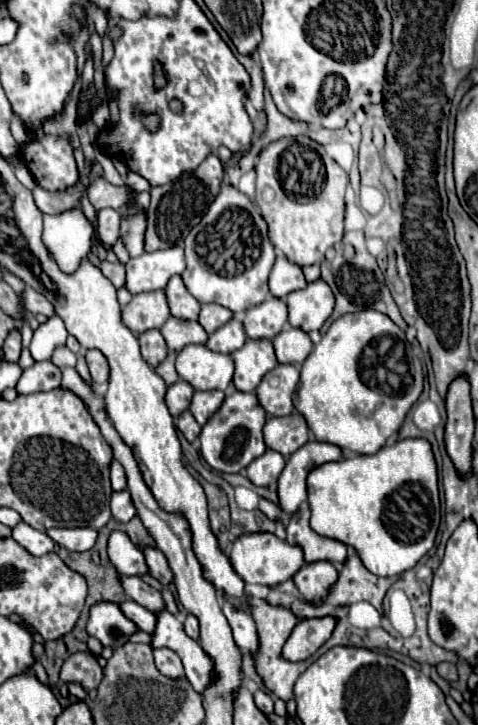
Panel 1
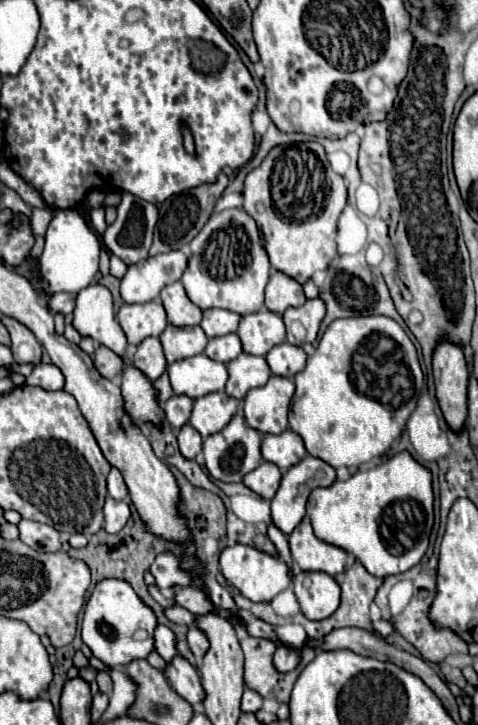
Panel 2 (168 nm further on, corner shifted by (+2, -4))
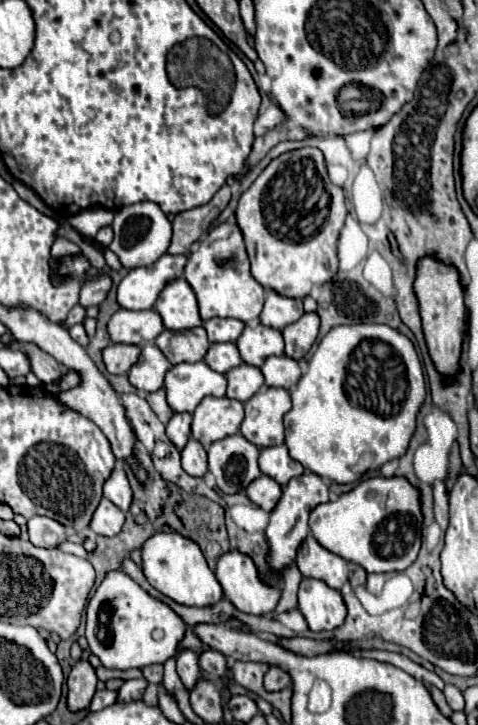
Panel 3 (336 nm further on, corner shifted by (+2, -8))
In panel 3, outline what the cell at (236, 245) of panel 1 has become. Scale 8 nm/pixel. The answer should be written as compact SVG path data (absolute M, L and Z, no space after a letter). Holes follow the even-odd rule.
M225 221L221 225L215 225L201 241L199 249L187 255L185 279L197 295L203 321L213 317L233 317L243 323L259 319L265 295L261 283L257 283L251 275L243 233L235 223Z

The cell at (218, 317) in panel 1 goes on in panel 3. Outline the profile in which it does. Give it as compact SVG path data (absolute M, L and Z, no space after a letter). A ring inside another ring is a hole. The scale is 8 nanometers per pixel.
M209 319L209 321L205 321L203 327L205 327L211 343L223 343L223 341L235 343L239 339L245 323L239 319Z

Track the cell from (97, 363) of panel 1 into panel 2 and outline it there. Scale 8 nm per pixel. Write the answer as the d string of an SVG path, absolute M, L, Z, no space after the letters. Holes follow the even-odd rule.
M99 345L99 347L97 347L93 359L95 359L97 371L99 371L103 377L107 377L107 379L113 379L113 377L119 375L121 369L123 369L123 359L121 359L117 353L113 353L109 347L105 347L105 345Z

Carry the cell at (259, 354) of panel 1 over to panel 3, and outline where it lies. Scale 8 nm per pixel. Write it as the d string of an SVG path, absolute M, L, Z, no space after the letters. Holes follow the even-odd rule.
M247 363L233 367L231 371L225 373L225 377L227 377L227 397L243 403L265 385L261 369Z

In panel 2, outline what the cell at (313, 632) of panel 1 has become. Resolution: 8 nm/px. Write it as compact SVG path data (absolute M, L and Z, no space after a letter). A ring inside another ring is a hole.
M277 647L273 665L279 673L289 673L299 665L299 653L295 649L289 649L289 647Z

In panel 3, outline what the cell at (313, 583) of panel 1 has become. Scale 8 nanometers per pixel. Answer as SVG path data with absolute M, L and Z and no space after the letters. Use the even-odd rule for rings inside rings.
M303 579L299 585L299 611L311 631L329 631L345 621L347 609L339 591L319 579Z

